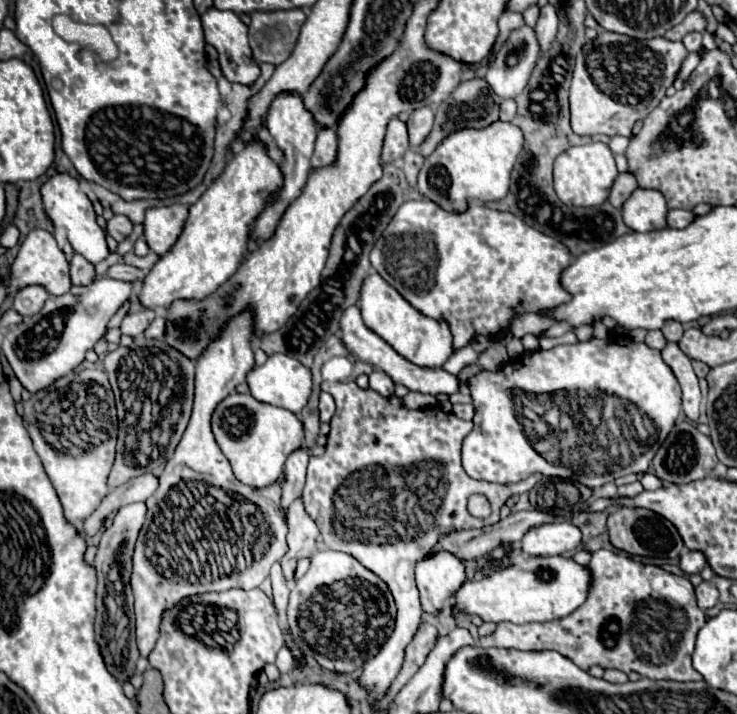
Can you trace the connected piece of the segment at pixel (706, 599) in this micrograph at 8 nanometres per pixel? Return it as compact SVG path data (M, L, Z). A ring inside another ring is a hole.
M702 581L696 587L696 597L698 597L698 607L700 609L710 609L718 603L718 589L710 581Z

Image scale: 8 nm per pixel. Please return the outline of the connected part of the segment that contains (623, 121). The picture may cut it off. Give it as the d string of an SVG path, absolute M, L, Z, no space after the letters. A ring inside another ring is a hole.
M600 31L594 41L590 41L576 59L576 69L570 85L570 123L572 131L578 135L632 135L632 127L638 119L644 119L666 95L666 89L674 83L682 61L686 59L688 51L680 41L668 41L664 37L638 41L626 35Z

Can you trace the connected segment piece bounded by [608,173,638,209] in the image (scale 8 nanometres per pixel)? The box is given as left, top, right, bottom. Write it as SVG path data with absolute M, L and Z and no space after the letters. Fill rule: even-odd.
M624 173L624 175L618 175L618 179L614 181L612 185L612 191L610 191L610 197L608 201L616 207L616 209L622 209L624 201L632 195L632 191L636 189L636 181L634 181L634 175L632 173Z

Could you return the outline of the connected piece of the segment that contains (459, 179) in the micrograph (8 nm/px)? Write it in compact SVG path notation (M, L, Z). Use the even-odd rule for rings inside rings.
M496 121L486 129L462 129L452 133L426 157L418 175L418 191L438 207L456 213L466 211L468 201L500 201L510 189L510 175L522 151L522 143L522 131L514 123L504 121Z

